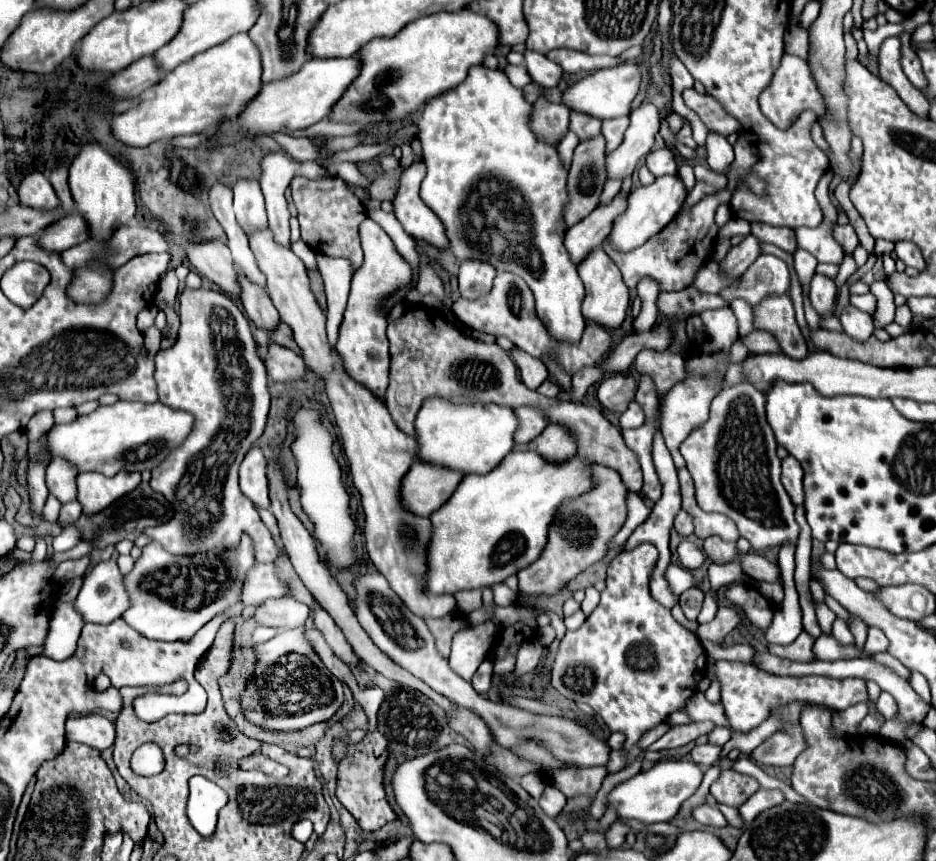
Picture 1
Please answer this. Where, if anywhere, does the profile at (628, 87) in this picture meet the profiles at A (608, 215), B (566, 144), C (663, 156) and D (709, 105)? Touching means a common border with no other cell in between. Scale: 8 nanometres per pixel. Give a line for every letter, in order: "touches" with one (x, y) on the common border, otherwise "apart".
A: apart
B: apart
C: apart
D: apart

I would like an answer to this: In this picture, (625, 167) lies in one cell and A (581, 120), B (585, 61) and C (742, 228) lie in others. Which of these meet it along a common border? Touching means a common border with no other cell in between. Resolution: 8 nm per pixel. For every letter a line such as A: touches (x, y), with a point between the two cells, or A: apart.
A: apart
B: apart
C: apart

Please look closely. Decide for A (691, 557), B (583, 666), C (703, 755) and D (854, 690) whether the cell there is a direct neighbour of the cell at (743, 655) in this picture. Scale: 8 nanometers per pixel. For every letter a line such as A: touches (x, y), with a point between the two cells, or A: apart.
A: apart
B: touches (704, 649)
C: apart
D: touches (734, 661)

